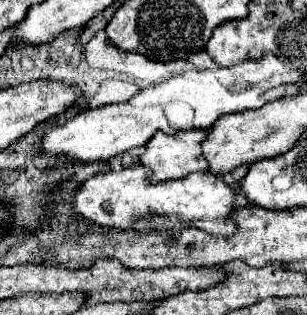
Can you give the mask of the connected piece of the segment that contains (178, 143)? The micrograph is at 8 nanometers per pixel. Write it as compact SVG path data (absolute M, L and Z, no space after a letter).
M187 130L173 136L157 132L141 156L141 164L153 170L149 180L165 182L185 178L193 172L207 172L209 166L201 152L201 142L205 138L207 130Z

